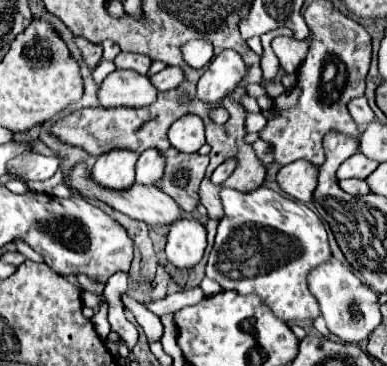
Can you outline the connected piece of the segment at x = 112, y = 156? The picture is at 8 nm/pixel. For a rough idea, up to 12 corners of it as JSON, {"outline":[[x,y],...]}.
{"outline":[[110,150],[98,156],[98,184],[126,190],[134,184],[138,152]]}

